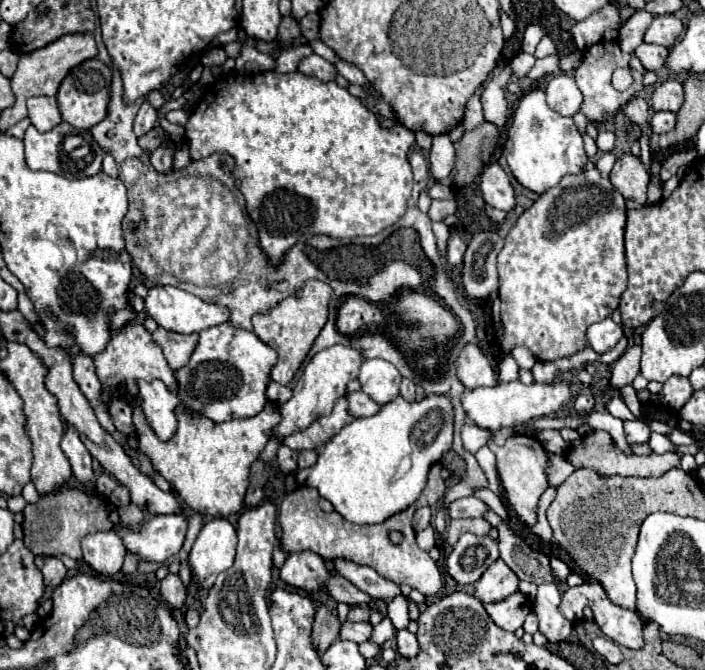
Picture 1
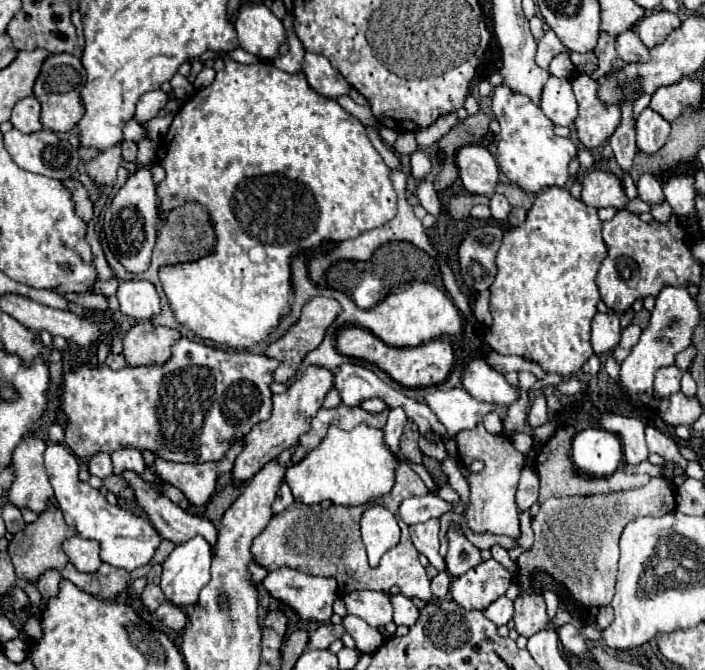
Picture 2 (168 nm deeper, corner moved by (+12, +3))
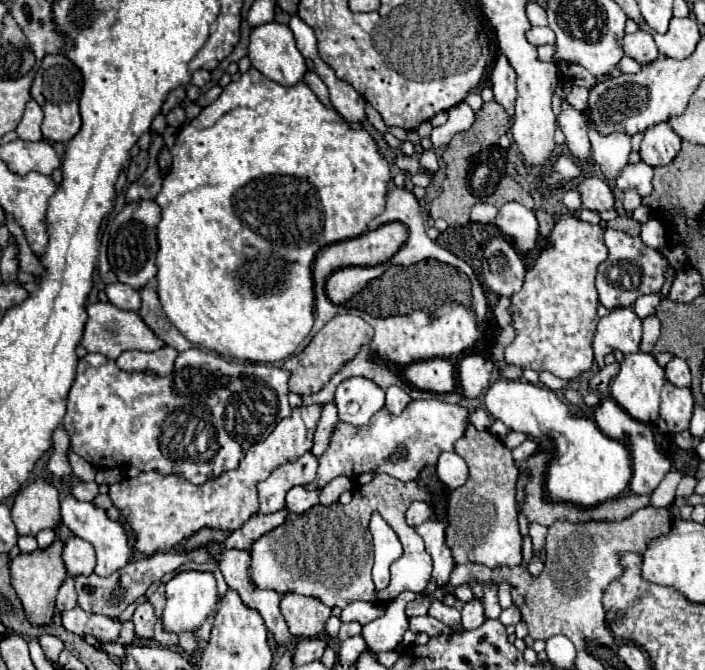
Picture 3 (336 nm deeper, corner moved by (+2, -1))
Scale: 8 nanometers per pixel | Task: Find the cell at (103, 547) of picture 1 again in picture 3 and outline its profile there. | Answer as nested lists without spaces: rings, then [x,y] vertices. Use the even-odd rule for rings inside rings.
[[[76,535],[72,539],[70,537],[64,539],[62,559],[64,559],[68,575],[72,575],[72,577],[76,577],[76,575],[92,575],[92,571],[96,567],[94,547],[88,541],[78,539]]]

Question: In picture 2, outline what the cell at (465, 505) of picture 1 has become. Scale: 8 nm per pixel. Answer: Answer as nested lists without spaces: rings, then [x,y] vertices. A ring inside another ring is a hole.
[[[428,493],[424,497],[408,497],[400,505],[400,519],[406,525],[414,525],[414,523],[428,521],[432,517],[440,517],[440,515],[452,511],[452,507],[454,505],[450,501],[444,501],[434,493]]]

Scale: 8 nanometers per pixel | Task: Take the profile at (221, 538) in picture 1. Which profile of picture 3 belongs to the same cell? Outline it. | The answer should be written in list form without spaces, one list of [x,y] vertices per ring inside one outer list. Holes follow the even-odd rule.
[[[184,571],[178,573],[174,579],[166,583],[166,605],[162,613],[162,627],[168,633],[182,633],[182,631],[198,631],[208,615],[216,609],[218,593],[216,593],[216,579],[212,573],[200,571]]]

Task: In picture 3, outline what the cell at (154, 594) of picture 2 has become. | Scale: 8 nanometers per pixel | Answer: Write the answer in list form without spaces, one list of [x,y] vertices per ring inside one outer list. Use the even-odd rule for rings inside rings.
[[[148,601],[140,603],[130,619],[134,623],[134,631],[136,631],[136,637],[142,641],[142,643],[148,643],[152,637],[154,637],[154,625],[156,625],[156,615],[154,615],[154,609]]]

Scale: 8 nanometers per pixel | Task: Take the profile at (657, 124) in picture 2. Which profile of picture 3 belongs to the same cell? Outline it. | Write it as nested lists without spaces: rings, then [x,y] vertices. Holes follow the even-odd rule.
[[[658,123],[644,133],[640,157],[652,167],[668,165],[678,155],[680,143],[682,139],[670,129],[668,123]]]

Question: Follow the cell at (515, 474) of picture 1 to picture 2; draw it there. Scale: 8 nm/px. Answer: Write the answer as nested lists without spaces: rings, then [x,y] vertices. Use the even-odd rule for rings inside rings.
[[[476,425],[474,429],[460,431],[456,435],[458,443],[458,457],[464,465],[468,465],[474,457],[480,457],[484,461],[484,469],[480,473],[470,475],[470,505],[464,509],[468,517],[468,525],[474,531],[490,531],[498,535],[508,535],[516,539],[520,535],[518,525],[518,507],[516,507],[516,487],[520,473],[524,469],[526,457],[520,453],[508,435],[492,435],[484,429],[484,425]]]

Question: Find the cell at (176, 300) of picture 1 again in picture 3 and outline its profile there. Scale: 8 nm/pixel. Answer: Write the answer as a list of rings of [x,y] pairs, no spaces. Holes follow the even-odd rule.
[[[108,283],[104,291],[106,291],[112,305],[116,305],[120,309],[126,309],[126,311],[138,311],[140,309],[140,295],[130,285]]]

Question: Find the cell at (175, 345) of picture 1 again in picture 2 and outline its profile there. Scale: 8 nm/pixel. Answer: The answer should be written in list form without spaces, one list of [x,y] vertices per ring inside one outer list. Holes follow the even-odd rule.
[[[140,321],[136,323],[126,339],[124,339],[124,359],[128,365],[132,367],[140,367],[140,365],[164,365],[170,357],[172,357],[172,345],[180,339],[180,331],[172,329],[172,327],[164,327],[164,325],[154,325],[150,321]]]

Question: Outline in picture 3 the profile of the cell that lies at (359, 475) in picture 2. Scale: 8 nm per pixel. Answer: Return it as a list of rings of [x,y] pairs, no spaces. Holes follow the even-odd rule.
[[[292,487],[286,495],[286,507],[284,509],[292,515],[300,515],[318,503],[318,495],[320,495],[318,489],[306,491],[304,487]]]

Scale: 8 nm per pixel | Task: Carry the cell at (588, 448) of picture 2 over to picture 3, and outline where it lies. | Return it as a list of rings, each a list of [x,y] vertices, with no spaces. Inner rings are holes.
[[[498,379],[486,391],[486,409],[492,413],[492,417],[504,421],[512,431],[526,433],[530,439],[548,437],[552,441],[554,461],[548,463],[544,483],[550,501],[594,507],[610,499],[618,499],[628,489],[632,477],[628,445],[604,435],[588,417],[576,417],[554,391],[522,379]]]

